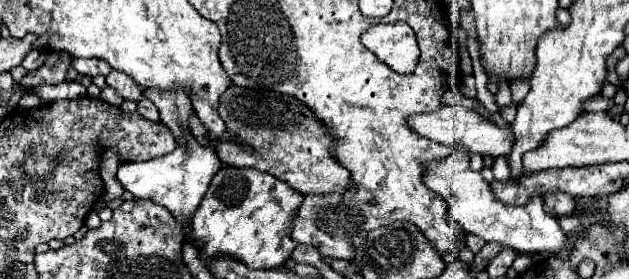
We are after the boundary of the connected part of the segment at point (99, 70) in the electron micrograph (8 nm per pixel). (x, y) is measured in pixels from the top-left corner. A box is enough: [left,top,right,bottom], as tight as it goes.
[73,58,111,78]

